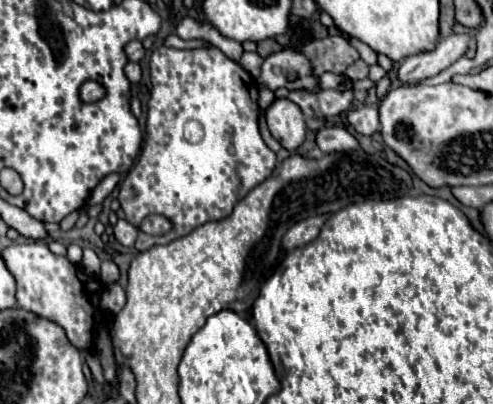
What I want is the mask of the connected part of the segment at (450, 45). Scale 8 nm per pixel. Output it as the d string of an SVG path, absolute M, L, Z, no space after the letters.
M451 33L449 37L439 39L435 49L403 59L403 63L397 69L397 75L403 83L417 83L417 81L435 77L439 71L447 69L459 57L463 57L467 53L471 41L473 41L473 37L469 33L463 33L463 35Z

